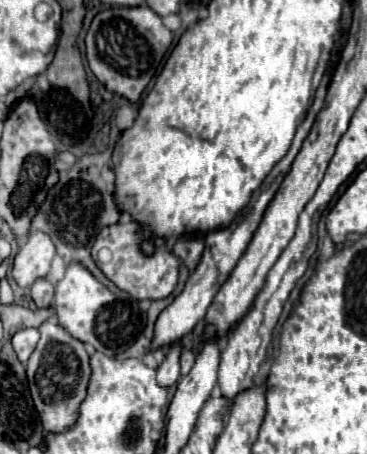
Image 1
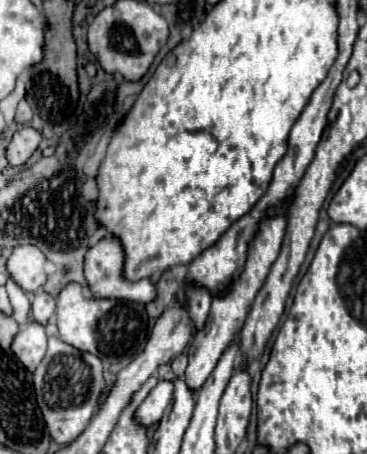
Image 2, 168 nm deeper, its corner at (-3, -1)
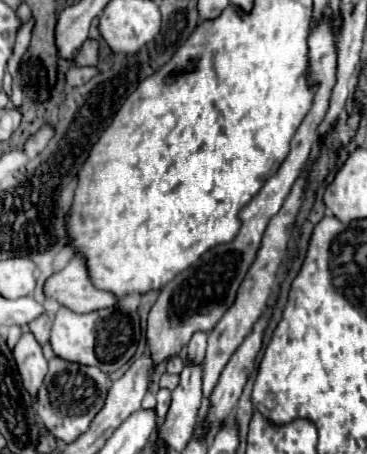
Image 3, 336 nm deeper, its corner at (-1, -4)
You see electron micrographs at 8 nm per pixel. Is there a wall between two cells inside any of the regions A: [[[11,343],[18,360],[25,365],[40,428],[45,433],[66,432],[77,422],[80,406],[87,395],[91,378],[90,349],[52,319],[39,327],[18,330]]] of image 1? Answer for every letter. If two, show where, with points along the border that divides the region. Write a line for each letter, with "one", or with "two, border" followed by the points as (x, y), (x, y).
A: two, border (37, 327), (38, 340), (25, 365)

